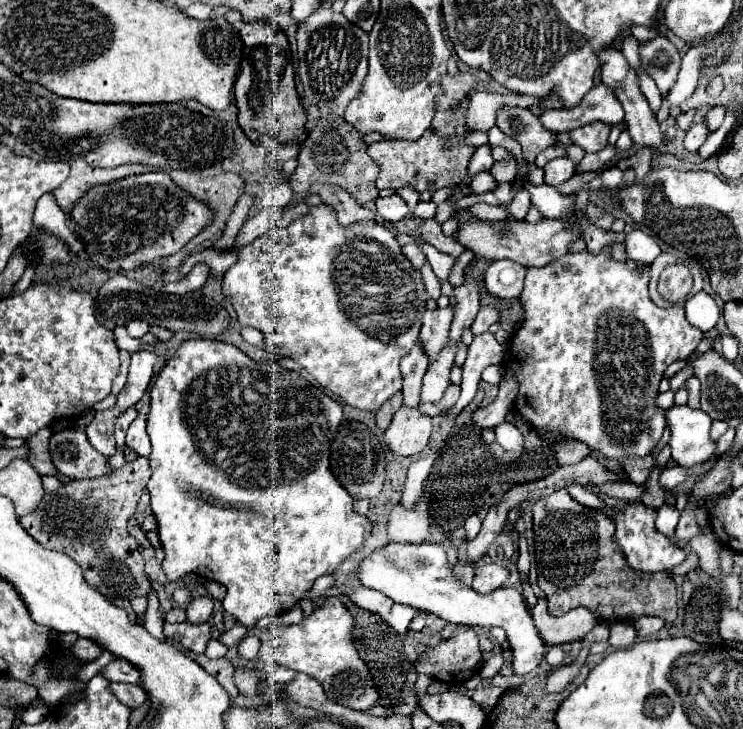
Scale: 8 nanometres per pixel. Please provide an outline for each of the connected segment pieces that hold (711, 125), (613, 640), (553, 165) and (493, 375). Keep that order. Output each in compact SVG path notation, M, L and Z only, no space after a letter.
M712 107L708 113L706 113L706 117L704 117L704 123L706 123L706 127L708 127L708 131L712 133L712 131L716 131L720 125L722 125L722 121L724 121L724 107Z
M622 621L622 623L616 623L610 627L612 635L610 635L610 645L614 649L624 649L624 647L630 647L636 639L636 631L634 631L634 625L628 623L628 621Z
M554 159L544 165L544 183L546 185L560 185L566 183L574 175L576 163L572 159Z
M490 365L490 367L484 369L482 379L484 379L486 383L490 383L490 385L498 385L500 379L502 379L502 373L504 373L504 369L502 369L500 365Z

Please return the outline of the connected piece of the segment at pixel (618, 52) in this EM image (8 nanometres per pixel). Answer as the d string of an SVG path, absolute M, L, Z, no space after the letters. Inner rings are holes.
M620 47L604 49L604 51L600 53L600 63L602 63L602 67L600 67L600 69L602 69L602 83L608 85L608 87L616 93L616 97L618 97L618 101L622 103L624 113L626 113L624 119L626 119L626 123L628 123L628 133L630 133L632 143L634 143L634 149L628 151L628 153L634 153L636 149L640 149L640 147L644 147L644 145L648 145L648 147L652 147L652 149L658 149L660 145L666 145L664 135L662 135L660 127L658 127L658 121L656 121L654 113L650 111L650 105L648 105L644 93L640 91L638 75L636 75L636 71L628 65L628 61L626 61L622 49L620 49Z

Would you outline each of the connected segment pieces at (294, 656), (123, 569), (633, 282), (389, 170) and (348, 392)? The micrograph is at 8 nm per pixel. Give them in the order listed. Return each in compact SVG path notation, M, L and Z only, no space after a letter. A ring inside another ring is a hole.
M330 597L322 607L318 607L310 617L302 619L298 625L278 629L276 637L270 639L272 659L288 669L302 671L320 681L326 695L348 707L362 713L368 713L380 699L380 691L372 683L368 665L360 659L358 649L352 641L352 615L336 599Z
M138 457L134 463L126 463L120 469L116 469L116 473L112 473L112 475L84 479L84 481L70 481L70 483L64 483L56 491L44 493L46 499L40 503L40 507L36 507L36 511L30 511L28 515L20 517L20 525L46 549L60 551L60 553L66 553L68 557L72 557L82 567L86 581L92 587L102 587L98 591L104 597L108 597L108 599L120 597L120 599L128 599L128 601L132 601L136 597L148 597L154 591L154 587L144 573L144 559L140 555L140 547L126 529L128 519L136 513L136 505L140 501L142 491L148 485L148 481L150 481L148 459Z
M604 247L598 255L592 255L588 251L568 253L560 259L556 259L556 263L550 263L548 267L542 267L542 269L530 267L528 269L524 291L520 295L520 303L524 309L524 323L516 331L514 339L508 345L508 355L504 359L504 367L512 373L518 373L516 377L520 381L520 389L518 389L518 397L516 397L516 411L528 423L532 423L534 429L538 433L542 433L546 439L574 437L574 439L580 439L582 443L586 443L592 451L596 451L608 459L616 459L616 461L622 461L628 457L644 457L644 455L650 455L654 451L654 447L660 441L662 431L666 427L664 411L654 405L654 399L658 395L658 385L664 377L664 369L674 361L686 359L696 349L696 345L702 341L702 331L688 323L684 305L676 305L670 309L662 309L658 305L654 305L652 299L648 297L648 281L650 281L648 267L640 267L638 261L614 261L614 259L610 259L610 247Z
M470 71L444 75L440 81L442 93L436 97L436 115L418 141L378 141L368 145L368 155L380 167L376 179L378 189L398 189L402 185L412 185L420 193L434 193L438 189L458 185L462 179L466 179L468 163L476 151L476 147L466 141L470 133L466 125L466 111L472 95L476 93L476 81L476 75Z
M328 205L312 207L310 213L304 219L292 221L286 229L274 229L268 235L258 237L250 245L242 247L240 253L238 253L238 261L228 269L228 273L222 279L222 293L232 297L232 305L238 313L238 323L240 325L250 325L250 327L262 331L266 351L298 361L306 371L310 371L310 375L316 381L320 381L322 387L326 387L334 395L342 397L344 403L348 403L350 407L364 409L364 411L376 411L384 401L388 401L396 391L402 389L400 359L416 345L422 315L426 311L424 283L420 279L420 273L412 267L412 263L408 263L406 255L402 253L402 247L396 239L396 233L392 233L390 229L386 229L380 223L368 223L368 221L360 221L360 223L354 223L354 225L348 225L348 227L340 227L338 221L336 221L336 213Z

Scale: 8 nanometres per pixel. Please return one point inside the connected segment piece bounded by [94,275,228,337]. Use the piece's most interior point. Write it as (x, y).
(119, 299)

